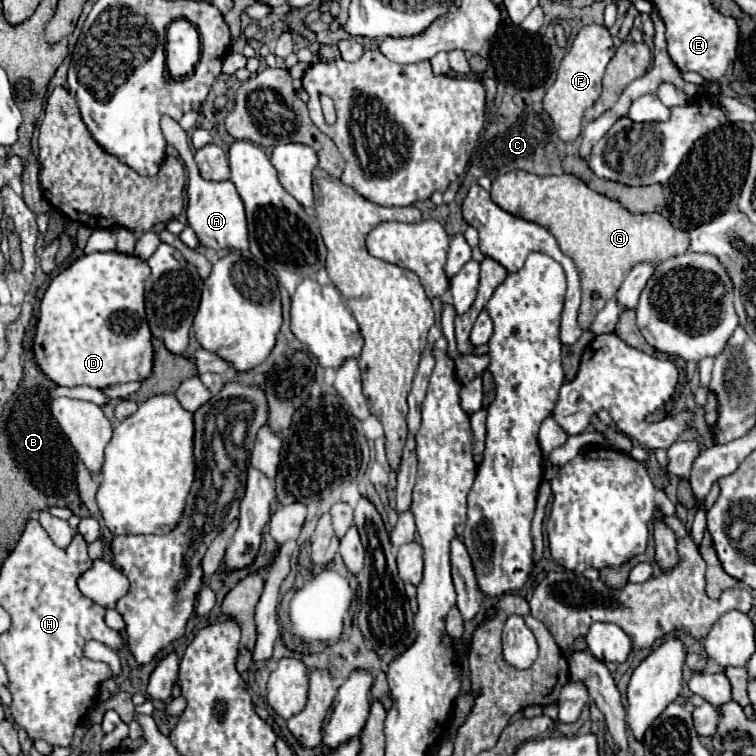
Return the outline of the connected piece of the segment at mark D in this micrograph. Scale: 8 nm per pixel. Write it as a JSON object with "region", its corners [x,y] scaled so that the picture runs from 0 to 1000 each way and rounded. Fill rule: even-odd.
{"region":[[[157,332],[120,335],[104,340],[78,364],[73,364],[54,396],[52,425],[46,433],[44,470],[49,485],[75,509],[83,512],[126,512],[142,515],[155,507],[187,504],[197,499],[202,485],[202,443],[194,433],[192,419],[192,393],[189,380],[200,356],[192,345],[179,337],[165,337]]]}

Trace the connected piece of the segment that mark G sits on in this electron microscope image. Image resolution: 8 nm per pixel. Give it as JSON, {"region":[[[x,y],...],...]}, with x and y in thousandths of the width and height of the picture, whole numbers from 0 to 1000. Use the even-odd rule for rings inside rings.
{"region":[[[673,226],[668,231],[660,231],[652,239],[649,263],[663,276],[726,303],[731,308],[731,313],[737,316],[742,332],[761,345],[761,351],[769,361],[769,385],[771,385],[771,398],[769,398],[769,409],[766,409],[766,433],[769,435],[782,433],[787,417],[800,406],[800,398],[813,393],[813,385],[821,380],[824,369],[837,356],[837,351],[843,351],[848,345],[872,348],[885,340],[901,337],[911,329],[911,308],[893,300],[874,282],[835,284],[821,269],[803,263],[800,258],[792,258],[790,253],[782,253],[782,247],[776,247],[766,234],[761,234],[755,229],[716,234],[716,231],[705,231],[700,226]]]}

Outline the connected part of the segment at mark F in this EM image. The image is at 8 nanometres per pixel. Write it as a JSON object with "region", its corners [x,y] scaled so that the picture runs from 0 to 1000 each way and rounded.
{"region":[[[771,33],[763,49],[755,57],[753,70],[745,75],[742,89],[737,94],[737,107],[718,128],[718,142],[729,152],[731,163],[737,165],[737,179],[745,187],[761,187],[771,173],[771,152],[774,144],[787,139],[795,126],[795,104],[800,97],[803,83],[811,78],[813,62],[808,44],[800,33]]]}

